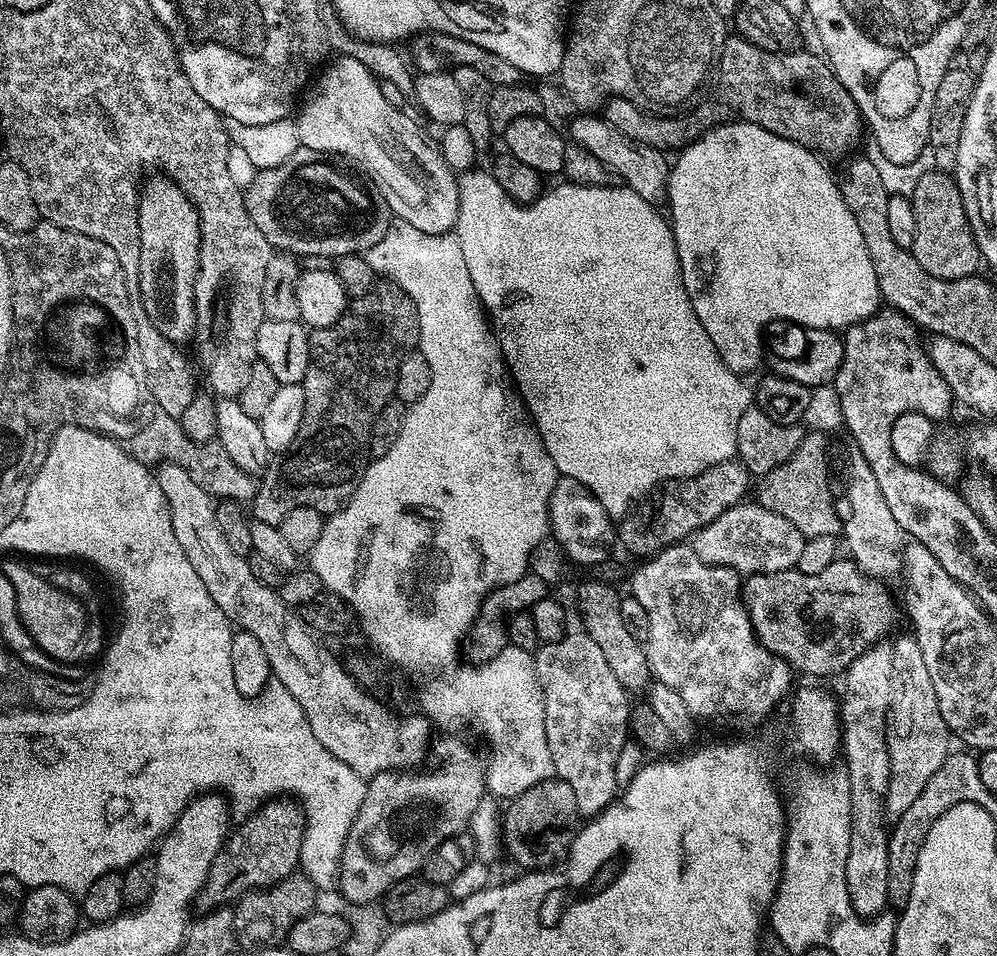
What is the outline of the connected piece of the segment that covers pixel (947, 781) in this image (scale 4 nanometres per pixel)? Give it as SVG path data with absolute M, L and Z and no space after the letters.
M949 751L946 762L942 762L942 766L938 766L938 770L934 770L934 778L930 778L930 782L926 782L926 786L922 786L922 794L918 794L918 798L914 798L910 810L906 810L906 814L902 814L899 820L895 821L888 838L888 857L892 860L893 865L911 866L915 864L916 855L924 840L924 835L928 832L928 827L938 818L942 818L942 814L946 814L946 810L950 810L950 806L958 806L958 798L962 798L962 796L958 796L960 794L958 780L964 780L964 786L968 790L970 778L974 780L974 774L978 774L977 757L967 751L964 752Z

